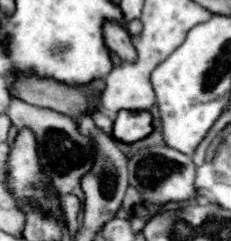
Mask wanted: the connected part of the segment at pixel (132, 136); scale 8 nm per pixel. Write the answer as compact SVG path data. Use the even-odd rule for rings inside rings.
M148 110L140 112L118 112L114 122L114 138L126 144L134 144L152 132L152 114Z

